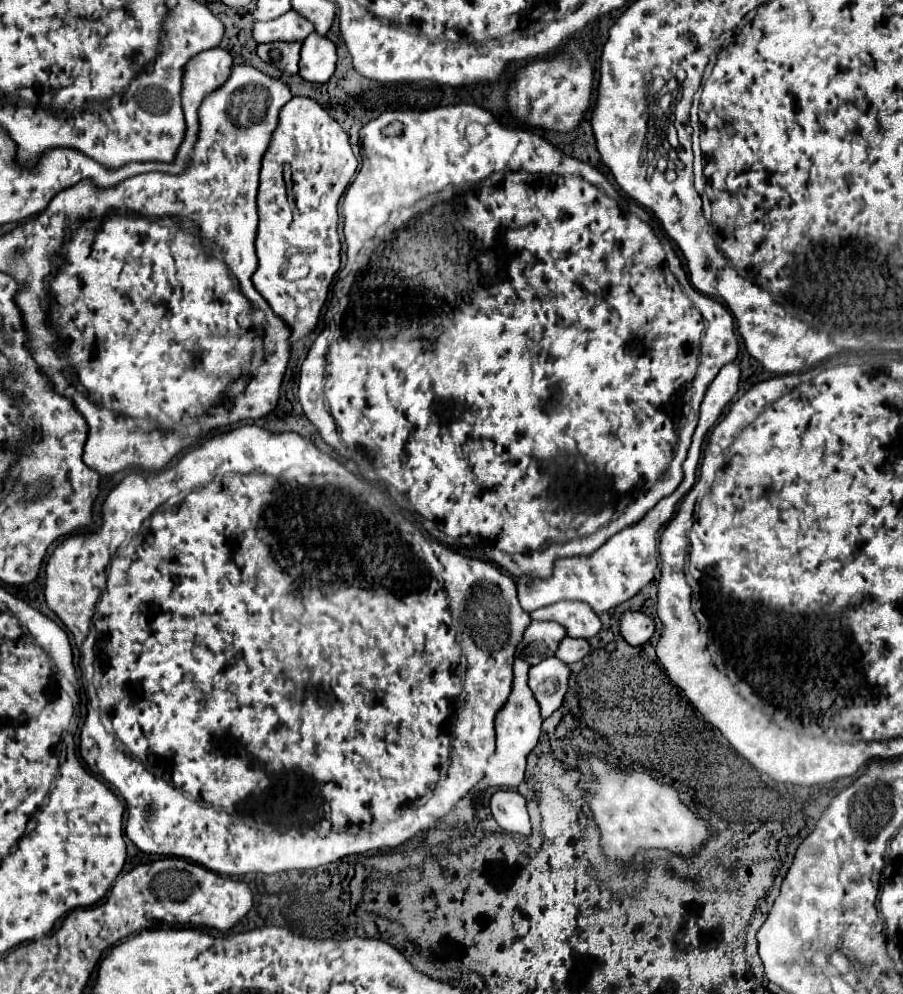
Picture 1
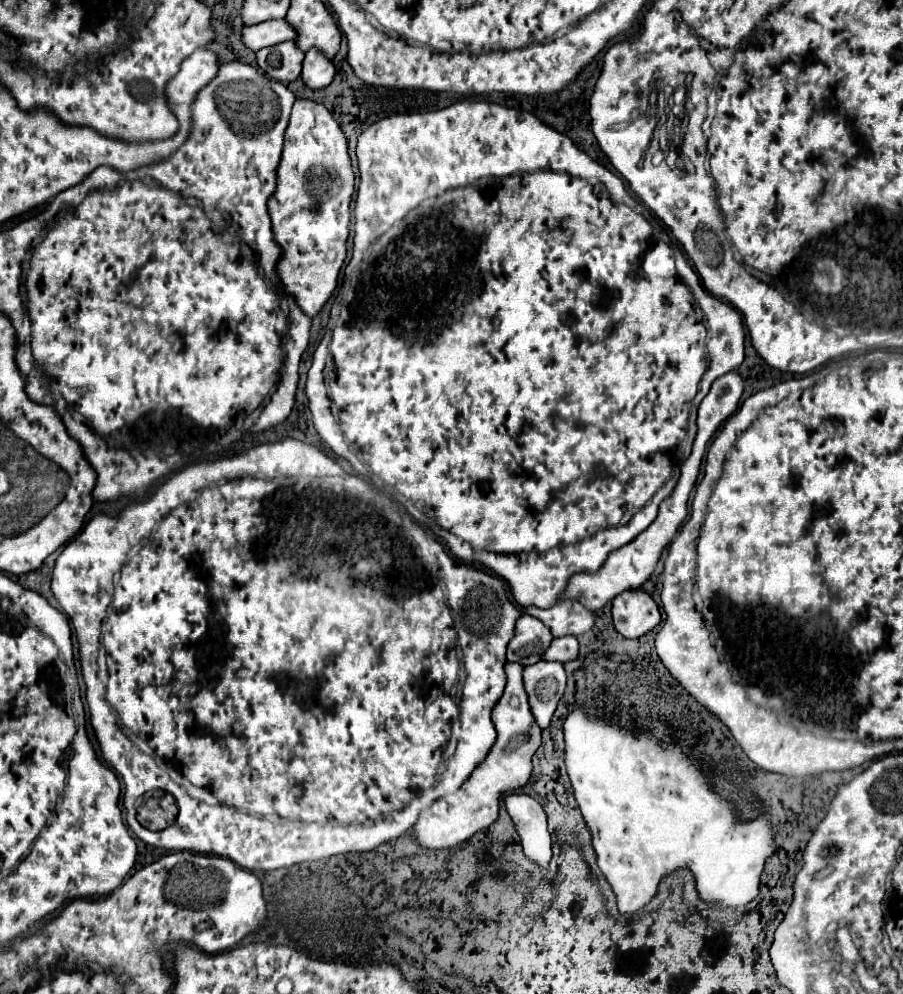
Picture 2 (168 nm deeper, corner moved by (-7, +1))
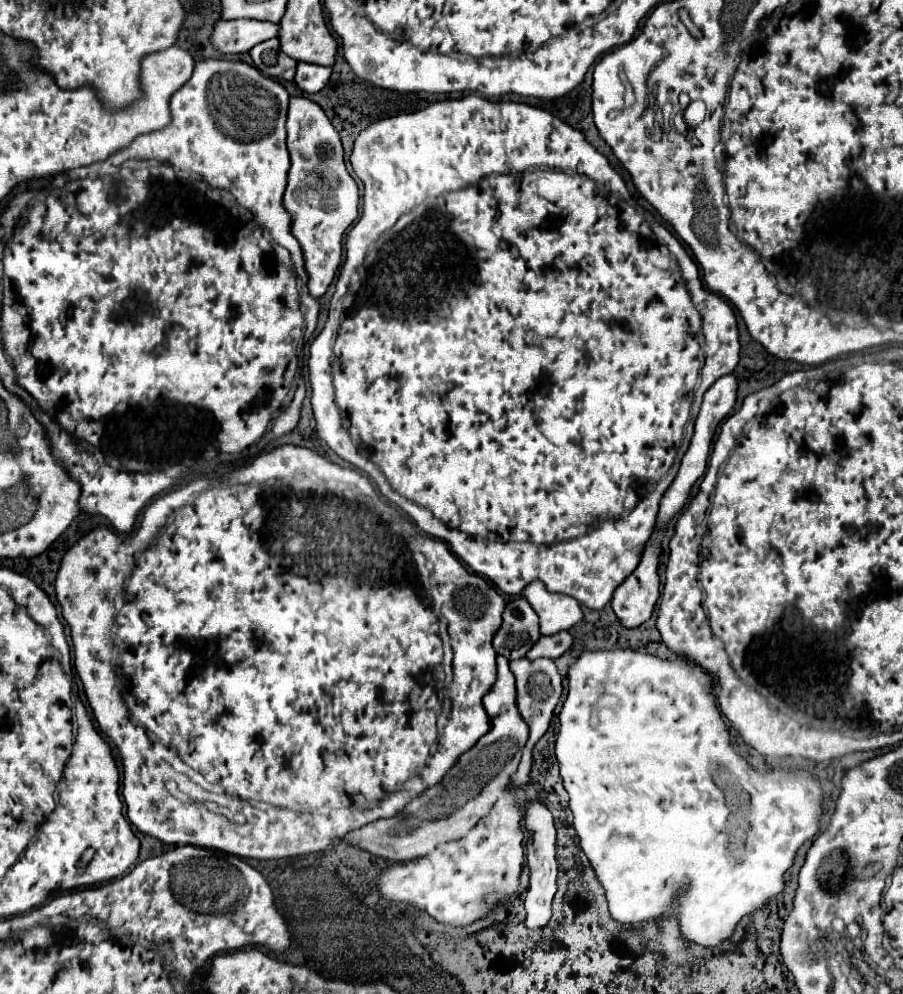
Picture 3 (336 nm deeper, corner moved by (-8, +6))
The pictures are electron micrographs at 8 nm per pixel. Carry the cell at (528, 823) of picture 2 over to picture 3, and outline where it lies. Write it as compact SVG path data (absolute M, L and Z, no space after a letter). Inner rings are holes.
M541 801L527 803L527 831L531 833L533 841L527 843L527 867L531 871L531 885L525 897L525 927L527 929L543 929L551 921L551 901L557 891L557 861L555 861L555 825L553 815Z

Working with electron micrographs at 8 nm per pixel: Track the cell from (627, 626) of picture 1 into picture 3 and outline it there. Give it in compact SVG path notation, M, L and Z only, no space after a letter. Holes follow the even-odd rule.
M655 529L651 539L647 541L645 545L645 551L643 551L643 557L641 557L641 563L637 565L637 569L615 589L615 595L613 595L613 611L615 615L619 617L621 625L625 627L639 627L641 623L645 623L651 613L653 613L653 607L659 599L659 575L657 575L657 563L659 563L659 555L661 555L661 529Z

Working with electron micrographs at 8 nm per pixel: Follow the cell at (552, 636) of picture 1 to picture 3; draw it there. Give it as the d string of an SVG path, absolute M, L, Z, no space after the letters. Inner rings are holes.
M517 597L505 605L503 623L493 637L493 647L509 661L521 659L539 635L541 633L537 613L531 609L525 597Z

